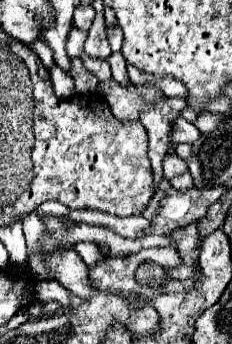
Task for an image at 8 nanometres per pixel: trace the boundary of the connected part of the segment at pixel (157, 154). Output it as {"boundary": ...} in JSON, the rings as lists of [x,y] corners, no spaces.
{"boundary":[[[164,97],[162,103],[158,101],[154,105],[154,109],[150,109],[142,117],[142,125],[146,127],[148,137],[150,137],[148,157],[150,157],[152,173],[154,173],[154,189],[158,189],[160,181],[164,179],[162,163],[164,163],[166,155],[168,155],[174,121],[176,121],[176,117],[180,117],[182,109],[186,109],[186,107],[188,107],[188,103],[182,97],[174,97],[174,99]]]}

